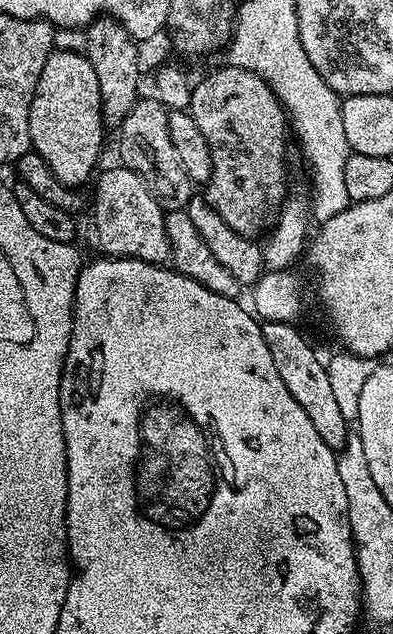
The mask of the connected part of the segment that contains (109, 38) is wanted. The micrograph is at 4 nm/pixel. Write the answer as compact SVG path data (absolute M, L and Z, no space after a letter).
M99 16L85 29L87 47L85 57L95 67L95 76L99 78L99 95L101 96L101 120L106 126L120 126L123 119L135 107L139 100L137 83L143 74L140 59L137 57L138 42L134 41L114 17Z

